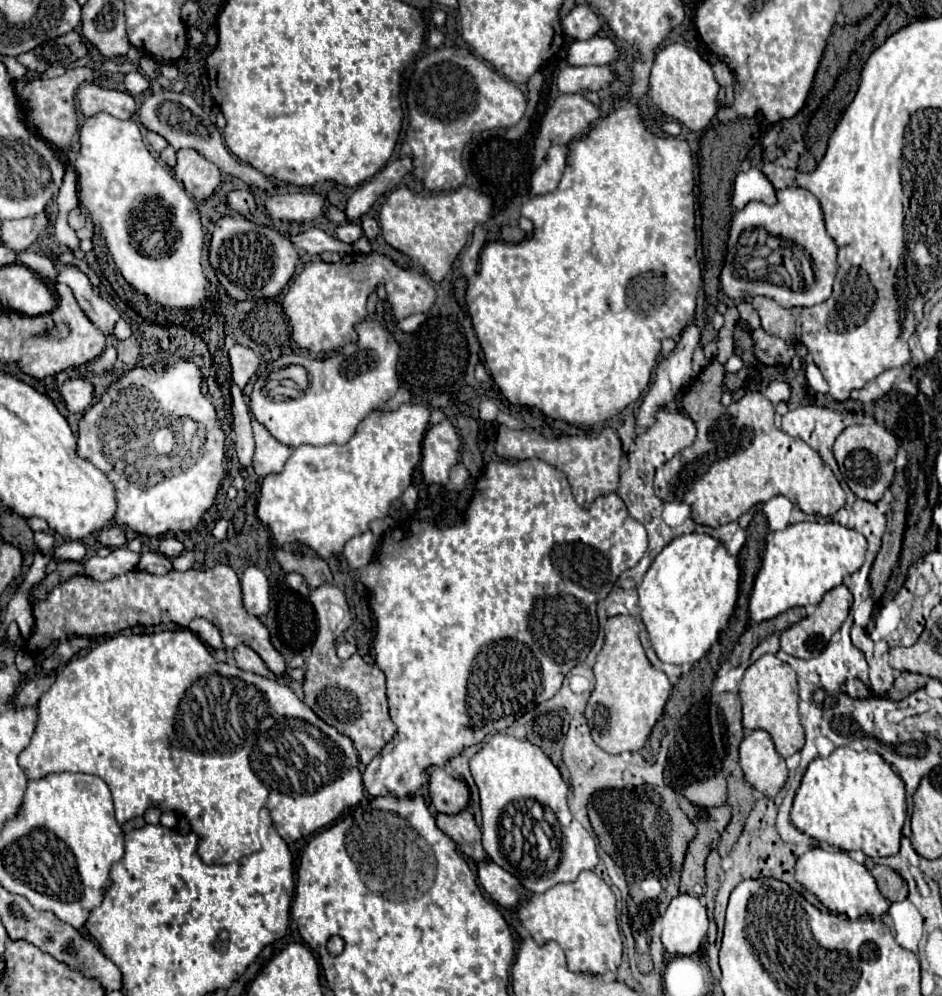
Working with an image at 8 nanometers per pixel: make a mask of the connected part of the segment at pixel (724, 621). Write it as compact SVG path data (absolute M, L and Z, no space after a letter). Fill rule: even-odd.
M710 535L676 537L652 561L638 585L640 617L658 659L672 665L700 661L728 625L738 599L738 561Z

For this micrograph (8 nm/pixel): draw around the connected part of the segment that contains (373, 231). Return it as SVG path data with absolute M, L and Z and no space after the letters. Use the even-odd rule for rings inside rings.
M362 217L362 229L364 229L364 235L372 241L372 239L376 239L376 235L378 235L378 221L376 219L372 219L372 217Z

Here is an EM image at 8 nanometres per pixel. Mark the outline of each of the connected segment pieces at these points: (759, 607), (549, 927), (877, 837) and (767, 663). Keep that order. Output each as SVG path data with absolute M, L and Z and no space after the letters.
M834 521L794 523L794 525L788 525L784 531L772 533L766 543L760 571L754 579L754 589L750 595L750 619L754 623L760 623L796 605L818 605L826 591L842 583L844 575L854 573L862 567L864 553L866 553L866 539L858 531L842 527L840 523L834 523Z
M582 871L576 881L558 883L542 895L530 893L530 901L518 909L518 919L538 945L556 941L566 953L570 971L616 973L622 959L616 895L594 871Z
M838 747L830 757L816 757L796 791L792 813L792 825L820 843L840 847L844 851L864 851L868 857L896 855L900 849L900 829L906 821L906 791L904 781L892 771L892 767L872 751L854 751L850 747Z
M762 655L756 663L752 663L742 681L740 681L740 701L742 701L742 723L744 729L764 729L772 735L776 751L786 759L798 753L804 747L804 729L799 713L798 687L794 669L776 659L774 655Z

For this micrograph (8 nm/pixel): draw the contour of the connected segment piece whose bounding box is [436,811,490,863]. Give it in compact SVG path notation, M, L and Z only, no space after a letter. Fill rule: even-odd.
M462 811L460 815L436 815L438 827L456 841L458 849L476 863L490 861L488 853L482 847L482 831L474 821L470 811Z

